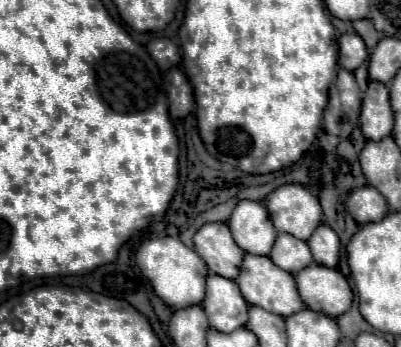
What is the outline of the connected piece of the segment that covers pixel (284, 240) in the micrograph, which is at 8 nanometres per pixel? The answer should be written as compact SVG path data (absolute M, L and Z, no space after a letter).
M289 233L277 235L277 241L275 241L269 257L277 267L281 267L289 273L297 273L305 265L313 263L313 255L311 255L309 245Z

